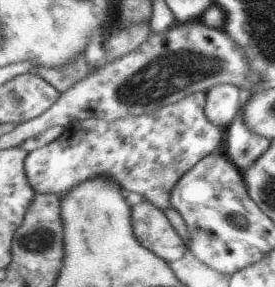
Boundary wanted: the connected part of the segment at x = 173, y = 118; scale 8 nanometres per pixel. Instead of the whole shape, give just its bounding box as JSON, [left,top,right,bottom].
[24,92,226,213]

